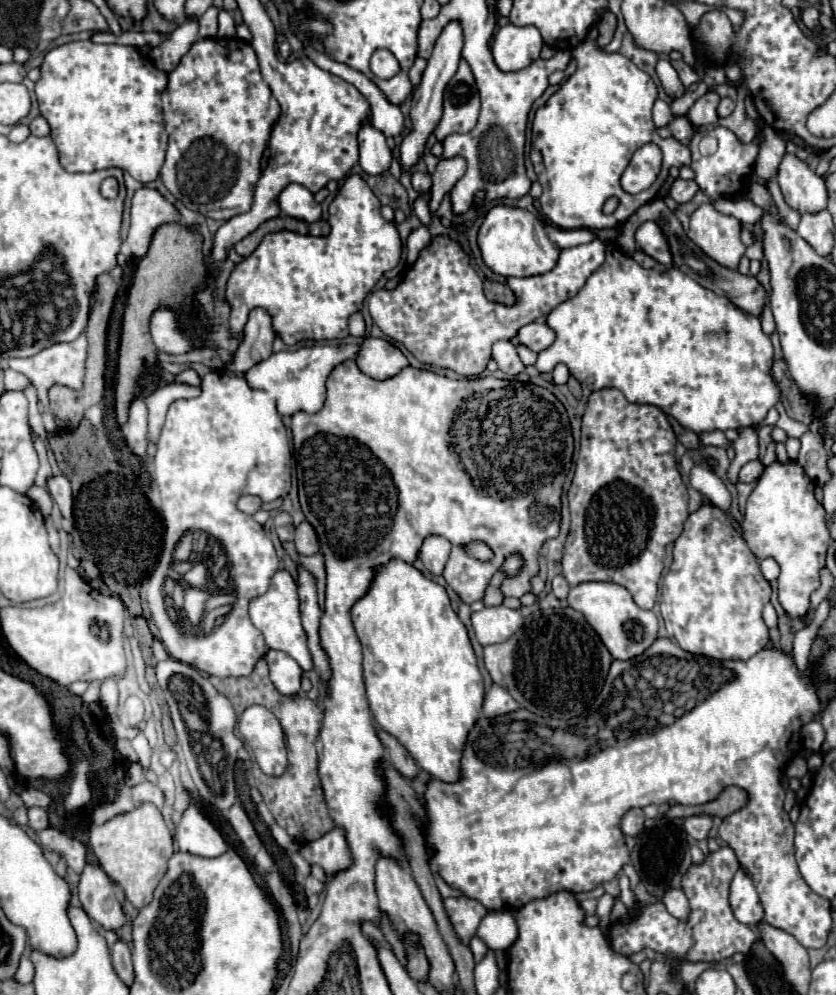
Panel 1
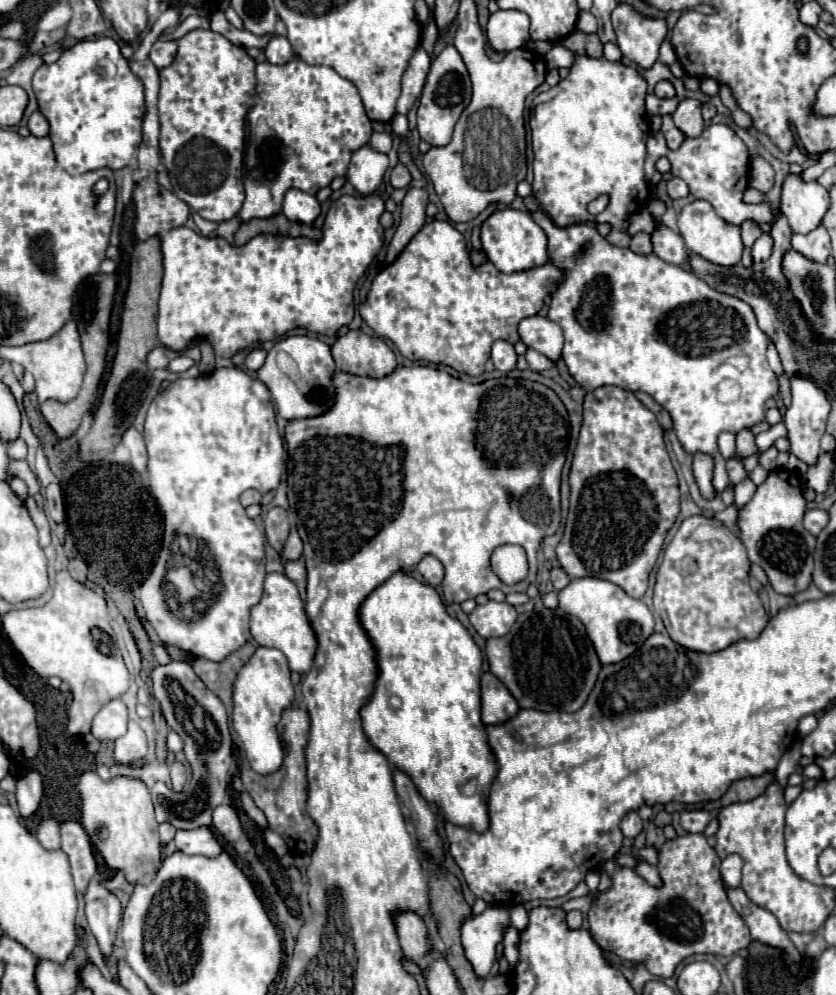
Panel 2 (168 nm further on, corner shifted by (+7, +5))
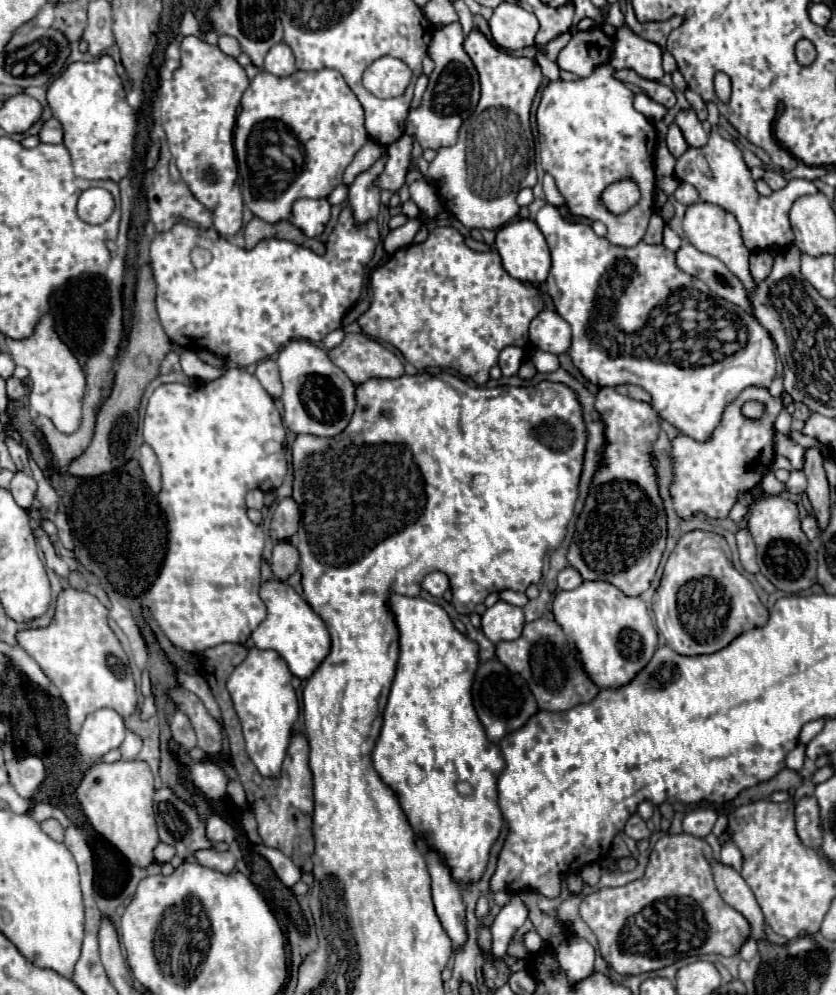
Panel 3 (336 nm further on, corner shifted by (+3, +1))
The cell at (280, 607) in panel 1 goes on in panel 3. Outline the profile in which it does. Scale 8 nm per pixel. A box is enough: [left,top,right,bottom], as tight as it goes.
[251,580,331,680]

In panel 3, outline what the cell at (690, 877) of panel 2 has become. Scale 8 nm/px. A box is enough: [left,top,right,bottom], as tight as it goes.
[583,832,751,974]

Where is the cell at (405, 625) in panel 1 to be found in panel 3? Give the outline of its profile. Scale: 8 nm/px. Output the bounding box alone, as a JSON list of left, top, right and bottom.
[373,594,505,888]

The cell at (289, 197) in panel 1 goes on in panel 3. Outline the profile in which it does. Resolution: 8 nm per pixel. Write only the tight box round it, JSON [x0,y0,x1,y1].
[291,198,331,238]

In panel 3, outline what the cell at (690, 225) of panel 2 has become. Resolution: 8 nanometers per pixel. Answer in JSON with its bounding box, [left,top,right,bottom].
[683,202,755,292]

